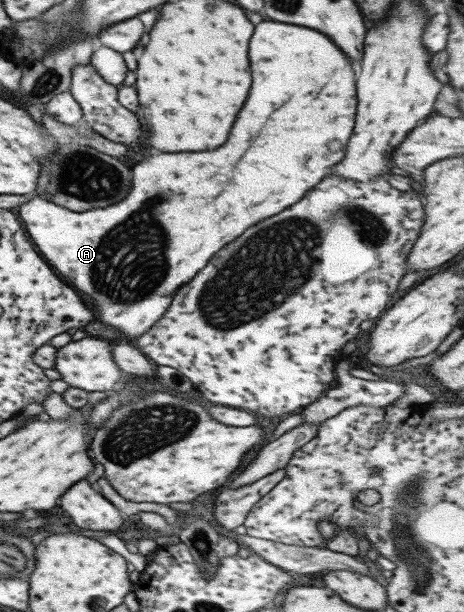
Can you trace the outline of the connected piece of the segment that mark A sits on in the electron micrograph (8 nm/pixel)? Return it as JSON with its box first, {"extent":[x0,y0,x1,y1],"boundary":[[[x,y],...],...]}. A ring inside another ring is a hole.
{"extent":[18,18,357,341],"boundary":[[[263,18],[258,24],[254,25],[254,32],[248,44],[248,60],[250,60],[250,72],[252,72],[252,86],[248,92],[248,98],[244,102],[244,108],[238,112],[234,126],[230,130],[228,140],[218,146],[216,150],[204,150],[198,154],[156,154],[148,156],[142,162],[132,162],[132,188],[126,194],[122,202],[111,204],[106,208],[90,208],[84,212],[72,212],[63,206],[58,206],[52,201],[46,201],[40,198],[31,198],[26,204],[18,205],[18,218],[21,218],[22,224],[29,240],[36,247],[44,261],[47,262],[54,273],[60,279],[74,288],[76,292],[88,296],[84,298],[90,310],[94,310],[95,320],[102,322],[105,326],[112,326],[118,330],[117,340],[125,341],[132,338],[138,338],[144,334],[160,317],[165,313],[166,307],[170,304],[174,293],[183,284],[186,284],[190,278],[208,262],[208,258],[218,252],[224,244],[234,240],[242,230],[260,222],[262,218],[268,218],[272,214],[278,214],[281,210],[292,206],[302,197],[306,196],[310,189],[322,180],[322,178],[331,175],[332,168],[344,158],[345,146],[352,124],[354,124],[355,108],[357,103],[355,91],[355,77],[357,69],[351,65],[351,60],[334,44],[330,38],[324,34],[316,32],[310,27],[298,26],[293,24],[281,23],[278,21]]]}

